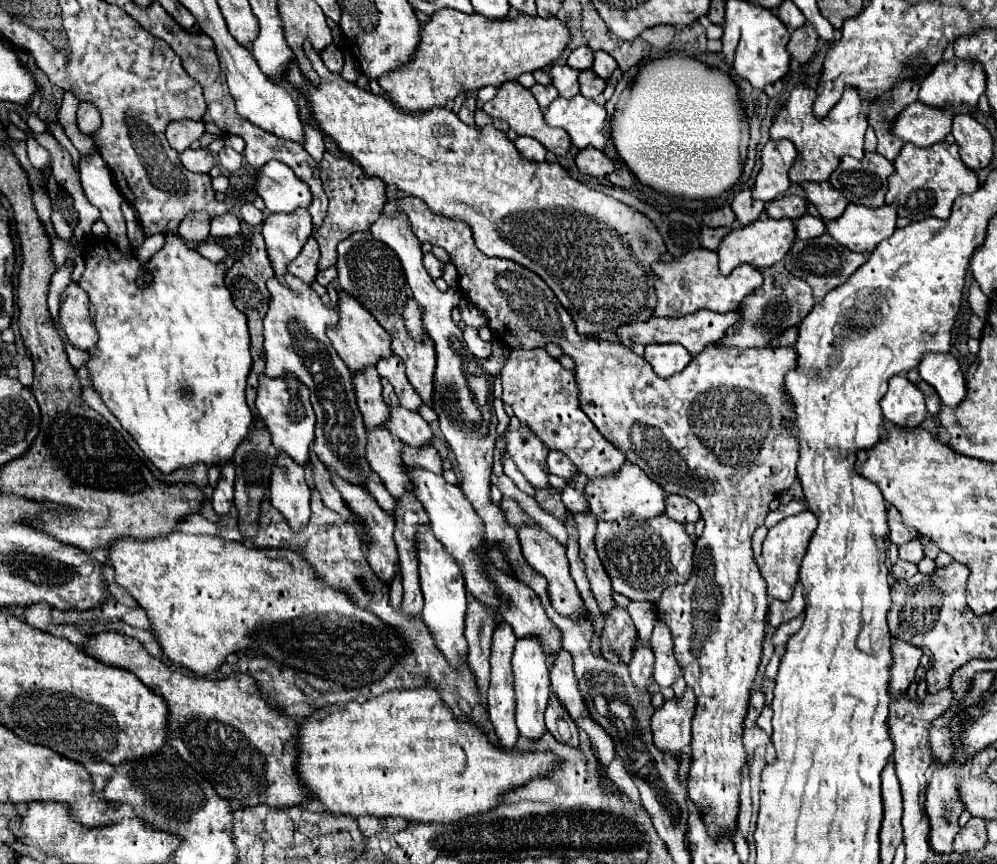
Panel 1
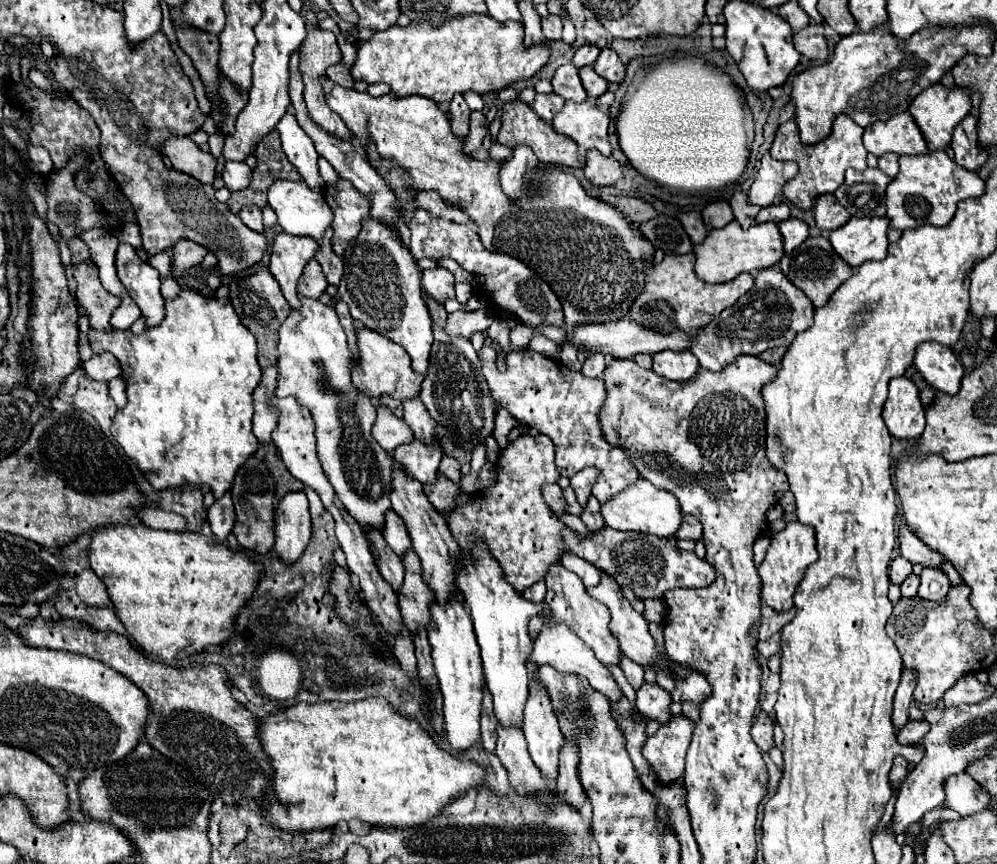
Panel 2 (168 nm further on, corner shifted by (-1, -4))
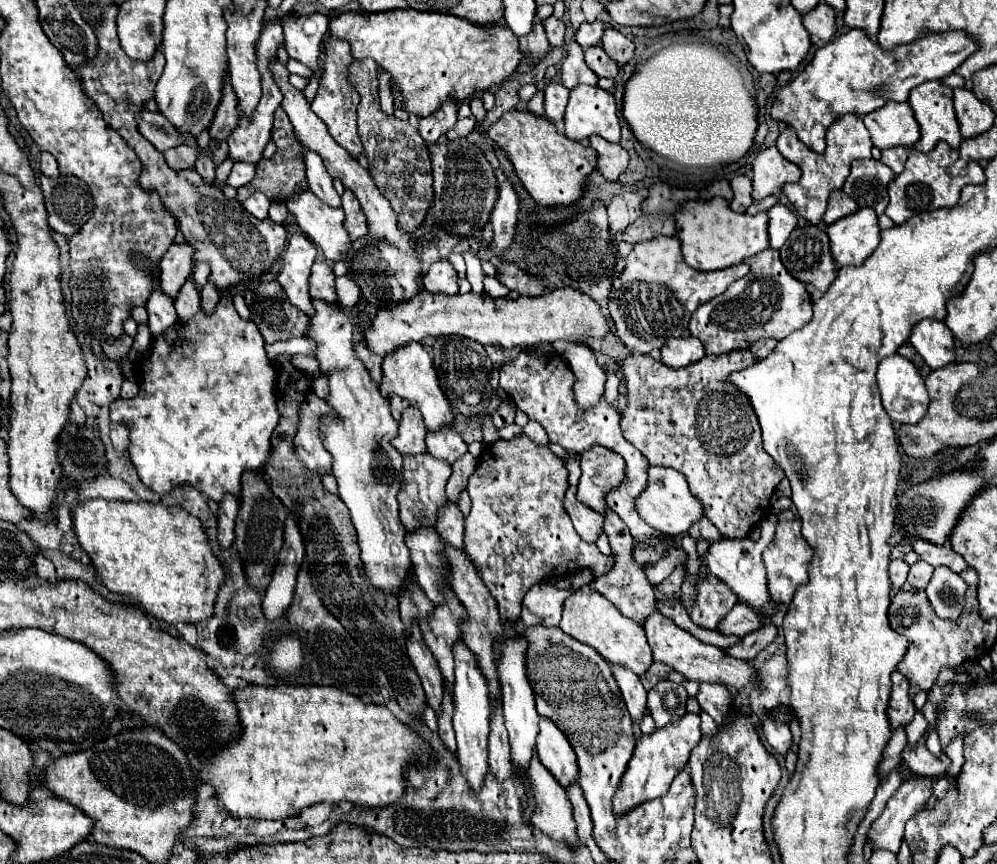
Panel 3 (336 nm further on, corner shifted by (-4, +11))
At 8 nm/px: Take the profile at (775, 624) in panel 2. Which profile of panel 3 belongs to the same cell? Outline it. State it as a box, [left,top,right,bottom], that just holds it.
[716,603,762,637]

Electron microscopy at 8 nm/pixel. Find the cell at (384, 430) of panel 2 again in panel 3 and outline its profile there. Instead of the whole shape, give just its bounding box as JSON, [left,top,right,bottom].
[392,407,426,457]

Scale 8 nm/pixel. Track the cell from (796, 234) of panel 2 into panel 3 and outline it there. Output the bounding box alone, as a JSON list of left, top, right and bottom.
[768,203,796,249]

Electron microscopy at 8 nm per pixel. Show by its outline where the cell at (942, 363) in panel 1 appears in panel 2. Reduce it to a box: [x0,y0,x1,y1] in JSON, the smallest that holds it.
[915,342,963,396]

